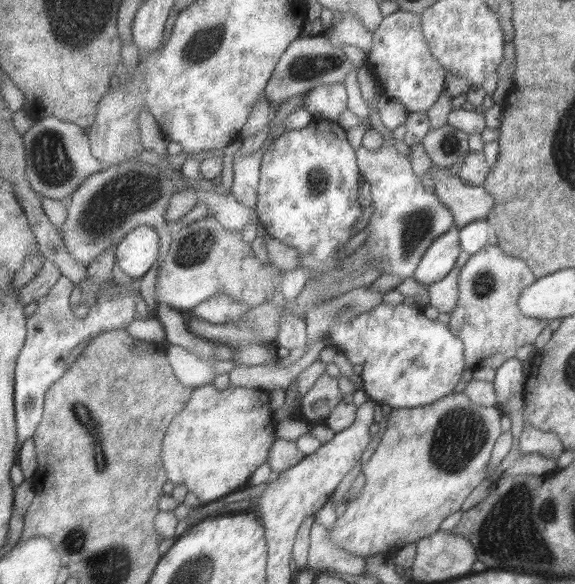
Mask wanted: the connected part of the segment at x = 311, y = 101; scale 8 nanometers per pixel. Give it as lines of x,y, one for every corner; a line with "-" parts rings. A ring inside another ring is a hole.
344,82
314,86
303,97
301,109
306,109
311,114
319,111
323,119
336,122
347,109
347,90

